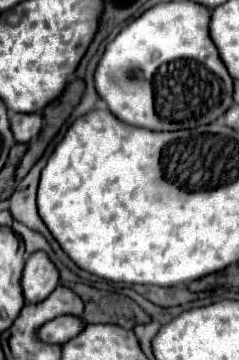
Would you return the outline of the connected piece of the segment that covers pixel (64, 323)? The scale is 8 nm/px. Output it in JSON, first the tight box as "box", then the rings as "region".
{"box":[36,316,84,344],"region":[[[58,316],[58,318],[50,320],[48,324],[40,326],[36,336],[42,342],[48,342],[48,344],[64,344],[70,338],[78,336],[82,326],[84,324],[82,324],[82,320],[78,316]]]}

